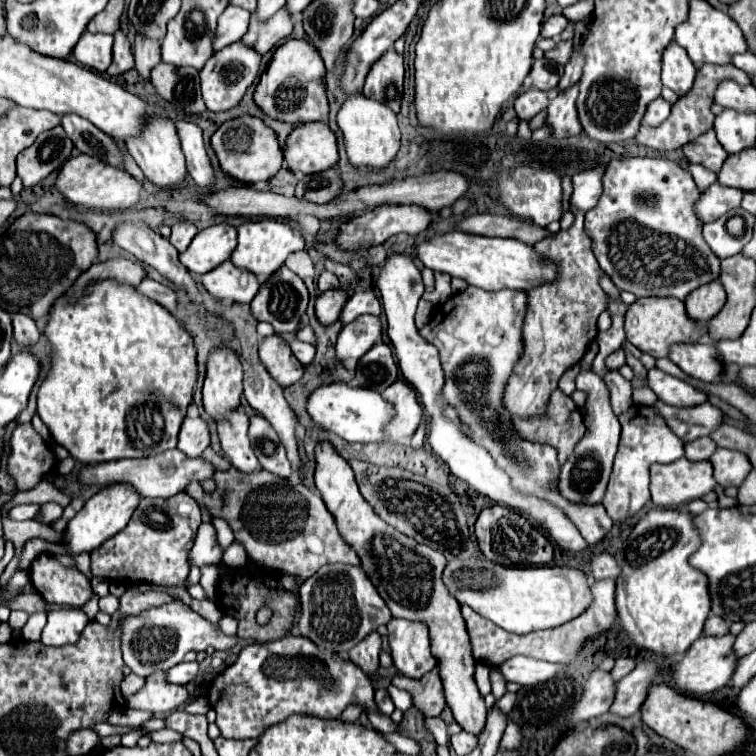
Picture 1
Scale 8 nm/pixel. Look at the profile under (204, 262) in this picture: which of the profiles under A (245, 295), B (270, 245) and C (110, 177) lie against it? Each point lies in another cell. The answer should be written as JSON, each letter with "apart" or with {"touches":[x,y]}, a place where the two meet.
{"A":{"touches":[215,267]},"B":{"touches":[235,245]},"C":"apart"}

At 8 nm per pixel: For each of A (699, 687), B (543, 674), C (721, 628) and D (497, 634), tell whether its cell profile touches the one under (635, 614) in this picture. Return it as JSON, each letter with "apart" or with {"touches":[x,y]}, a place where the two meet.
{"A":{"touches":[690,646]},"B":"apart","C":{"touches":[704,624]},"D":{"touches":[614,601]}}

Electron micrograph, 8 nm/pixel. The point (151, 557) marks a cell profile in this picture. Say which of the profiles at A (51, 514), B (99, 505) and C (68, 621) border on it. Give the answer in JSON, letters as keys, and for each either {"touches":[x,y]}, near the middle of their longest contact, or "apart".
{"A":"apart","B":{"touches":[121,529]},"C":"apart"}

